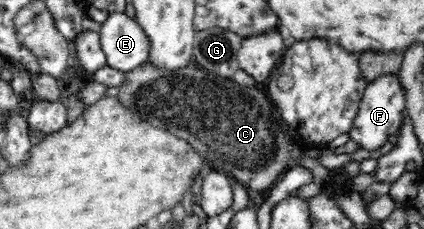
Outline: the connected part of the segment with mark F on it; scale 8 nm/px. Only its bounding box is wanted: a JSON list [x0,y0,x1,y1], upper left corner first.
[348,76,405,152]

